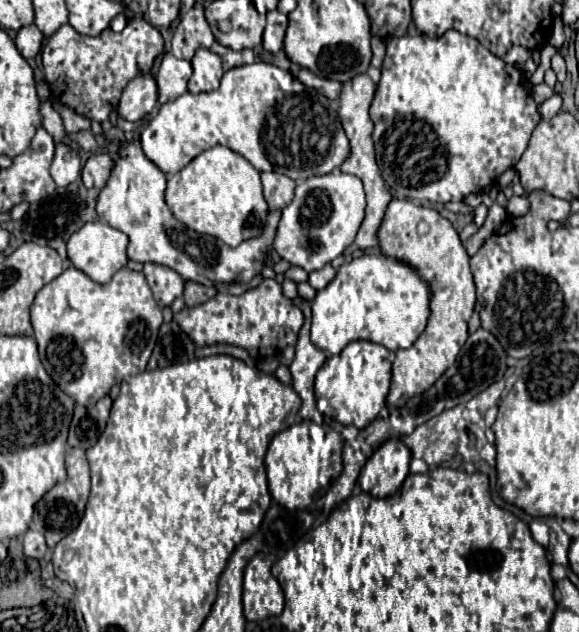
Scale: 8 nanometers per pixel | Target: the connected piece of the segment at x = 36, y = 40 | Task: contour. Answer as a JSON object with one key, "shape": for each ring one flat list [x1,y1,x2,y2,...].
{"shape":[[28,24,28,26,18,30,18,34,16,34,16,48,20,50,20,54,24,58,36,58,36,54,42,48,42,40,44,40,44,36,38,30,38,26]]}

